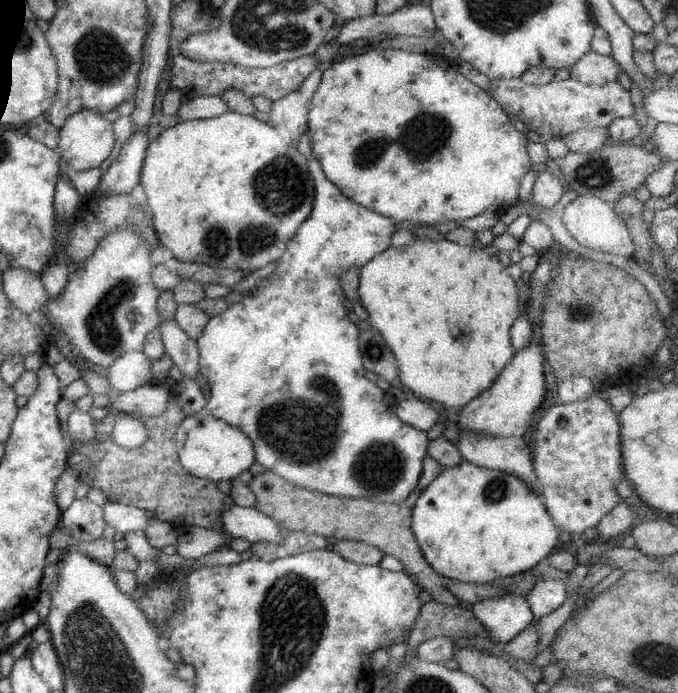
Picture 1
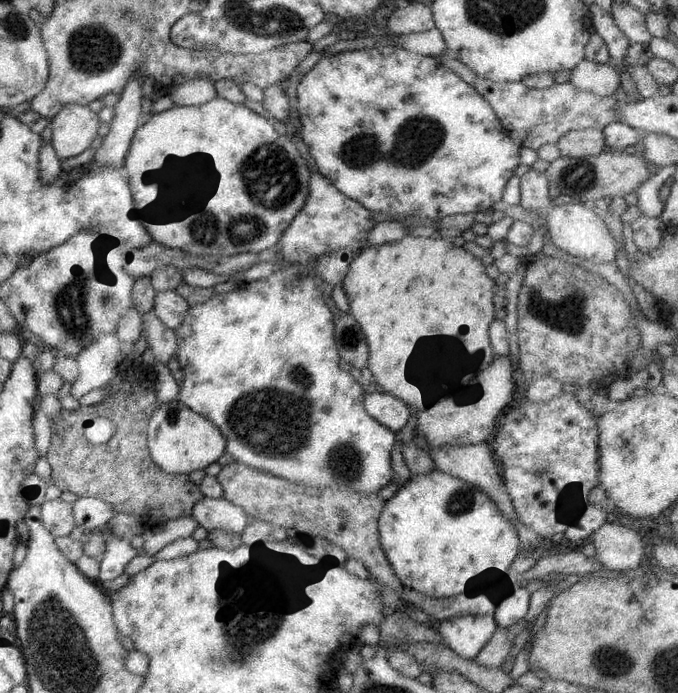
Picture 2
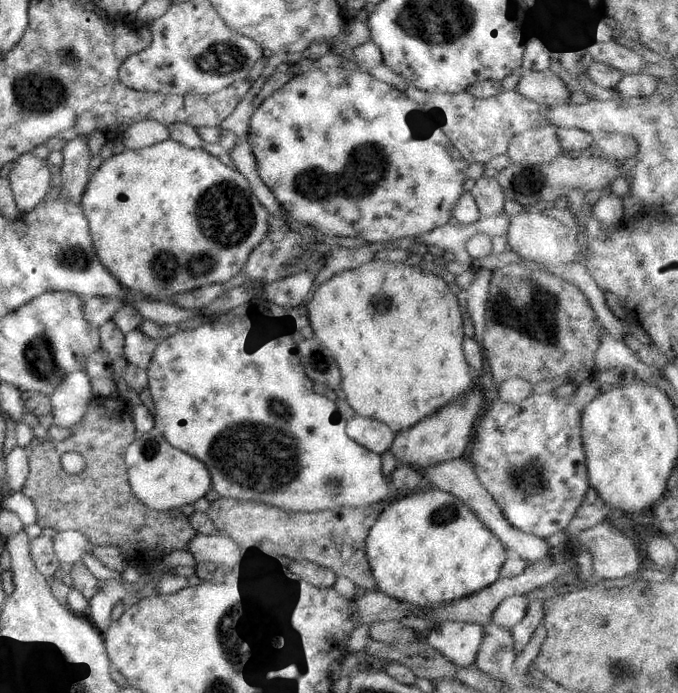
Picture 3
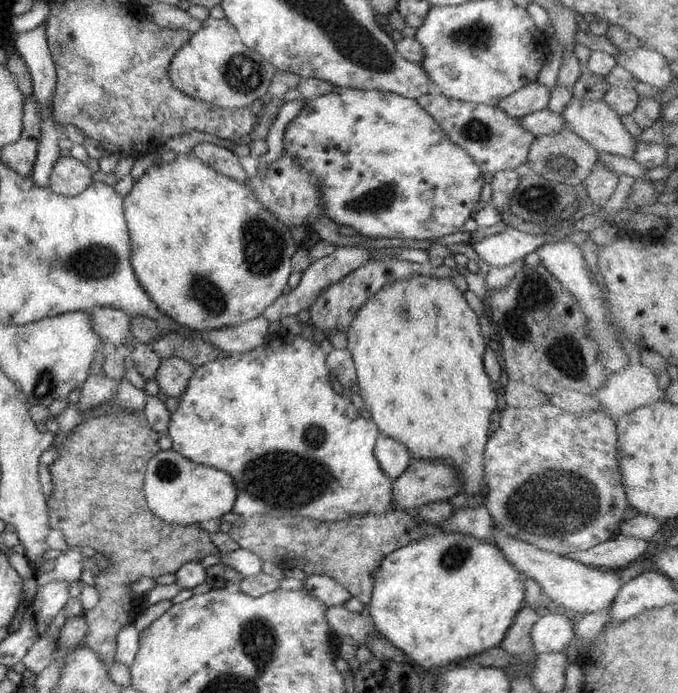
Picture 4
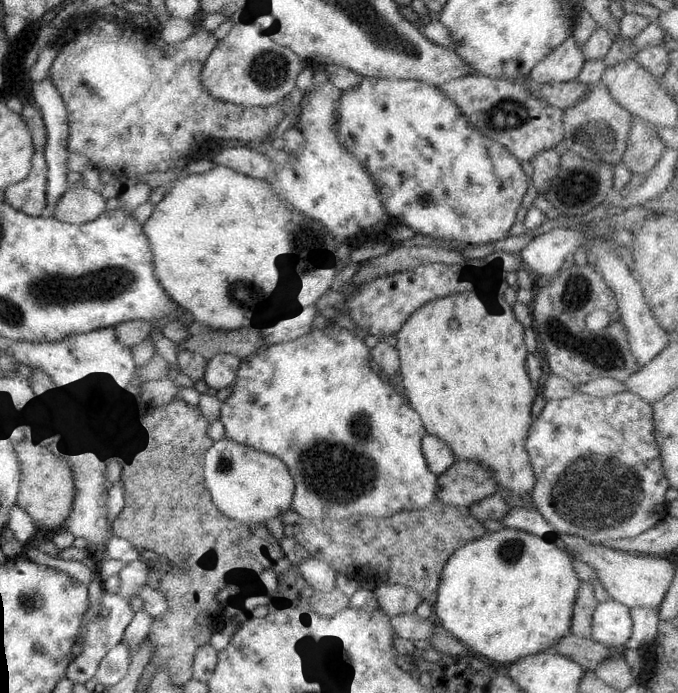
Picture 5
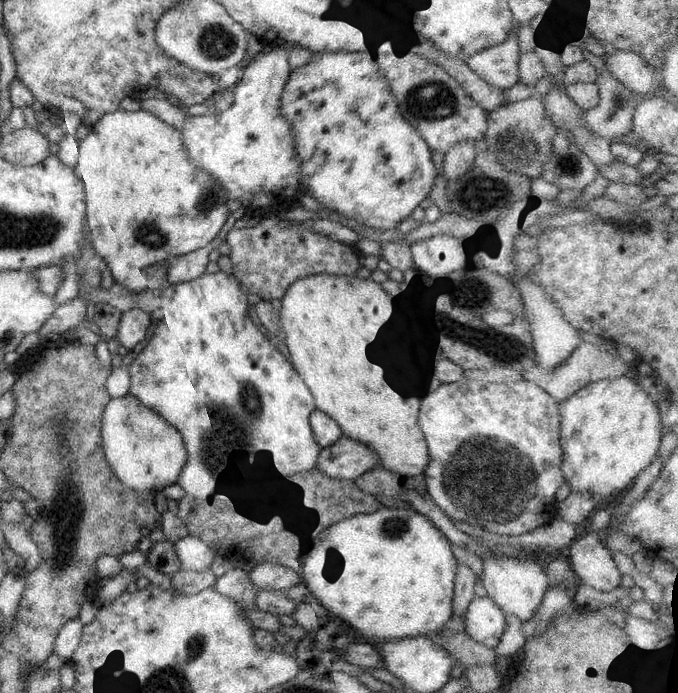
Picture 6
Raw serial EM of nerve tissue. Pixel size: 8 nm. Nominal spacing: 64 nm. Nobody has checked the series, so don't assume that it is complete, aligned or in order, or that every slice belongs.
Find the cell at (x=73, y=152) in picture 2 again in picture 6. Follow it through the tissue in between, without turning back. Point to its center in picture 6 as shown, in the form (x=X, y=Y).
(x=28, y=146)

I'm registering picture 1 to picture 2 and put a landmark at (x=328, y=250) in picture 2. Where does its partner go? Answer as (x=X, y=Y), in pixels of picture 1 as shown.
(x=340, y=257)

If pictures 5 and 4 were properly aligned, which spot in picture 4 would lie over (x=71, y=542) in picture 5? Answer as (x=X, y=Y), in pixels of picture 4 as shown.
(x=1, y=527)

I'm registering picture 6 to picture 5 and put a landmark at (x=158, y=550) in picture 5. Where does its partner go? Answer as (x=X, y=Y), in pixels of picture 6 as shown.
(x=41, y=496)

